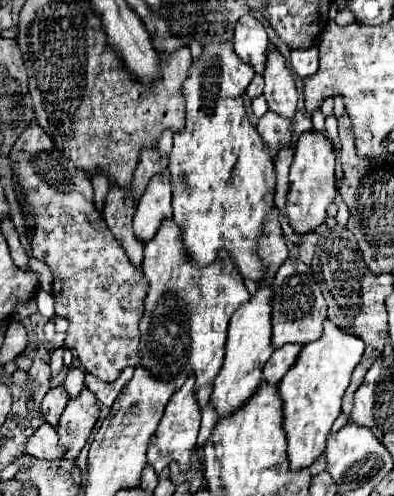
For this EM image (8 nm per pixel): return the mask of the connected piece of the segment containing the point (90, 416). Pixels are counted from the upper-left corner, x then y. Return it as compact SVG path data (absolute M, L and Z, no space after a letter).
M83 389L77 399L69 399L59 425L59 445L65 447L65 459L77 459L79 451L87 443L91 429L99 417L99 403L97 399Z

